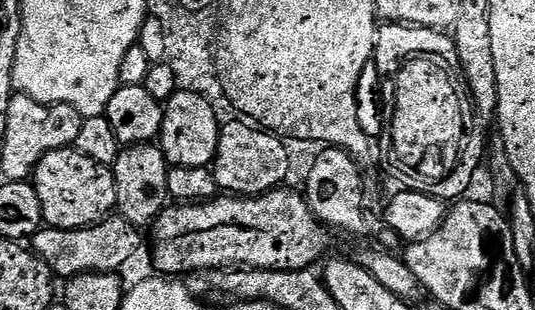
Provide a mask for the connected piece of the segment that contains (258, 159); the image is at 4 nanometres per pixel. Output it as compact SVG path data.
M247 120L239 122L224 121L219 128L219 143L213 163L213 173L220 191L230 192L235 196L254 196L257 194L268 194L270 190L280 189L283 182L288 180L291 173L290 158L291 150L288 143L282 137L276 136Z

